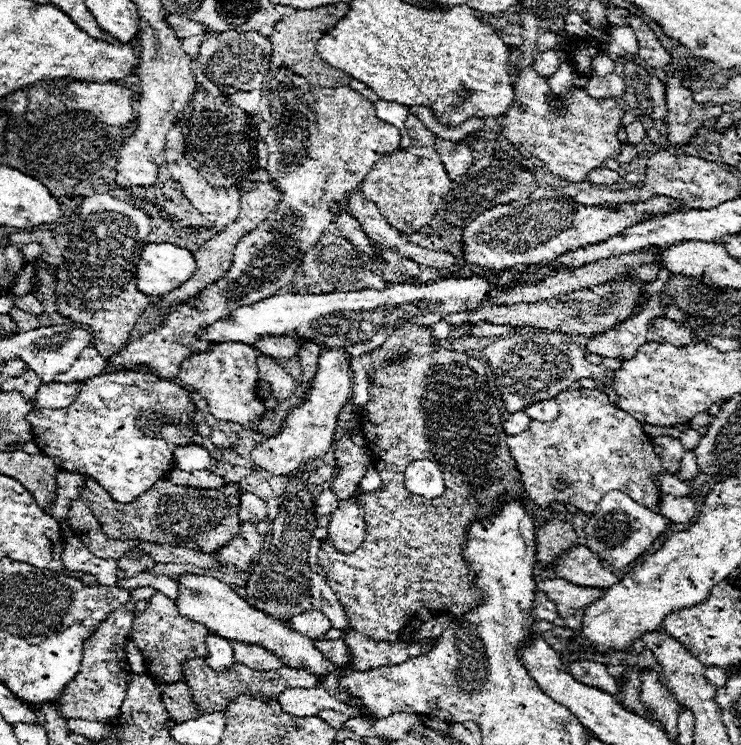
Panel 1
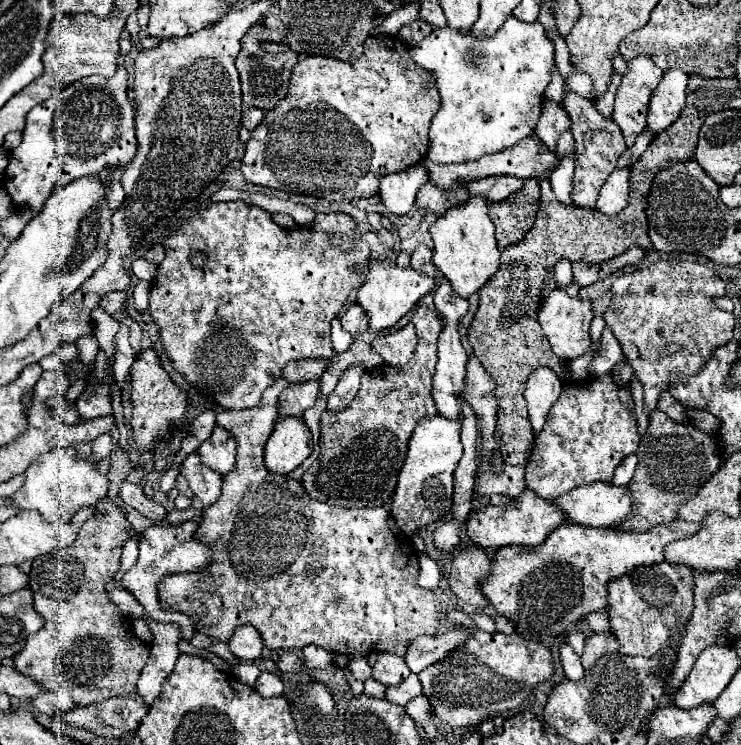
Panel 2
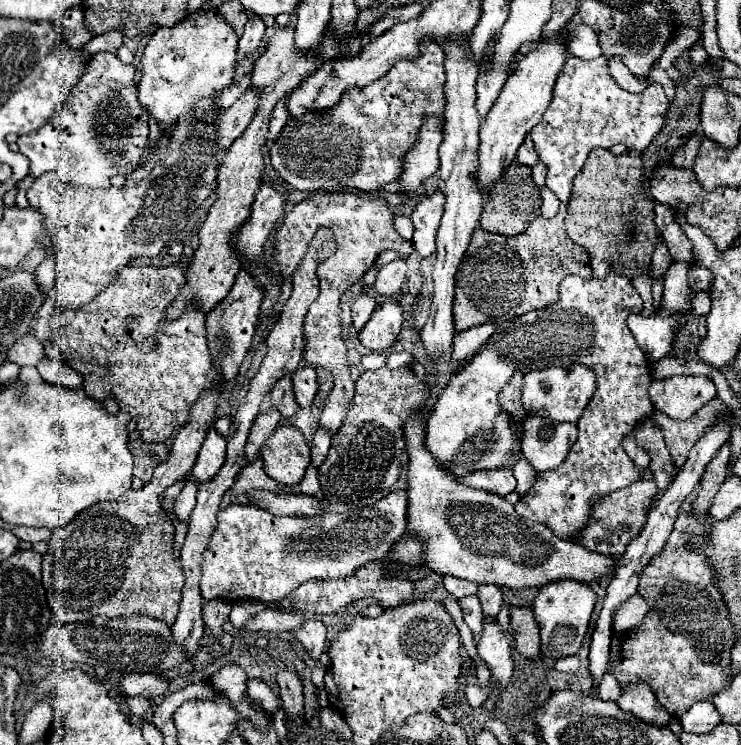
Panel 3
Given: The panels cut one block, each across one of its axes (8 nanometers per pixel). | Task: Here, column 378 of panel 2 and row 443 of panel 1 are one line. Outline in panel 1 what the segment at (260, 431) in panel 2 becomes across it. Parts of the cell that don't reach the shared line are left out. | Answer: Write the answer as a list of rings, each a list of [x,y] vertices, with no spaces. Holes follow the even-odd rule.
[[[564,390],[556,396],[556,402],[560,404],[560,414],[554,420],[532,420],[526,432],[506,436],[526,494],[542,508],[558,500],[572,502],[588,514],[594,514],[602,496],[612,490],[626,492],[646,508],[658,504],[660,490],[652,474],[664,472],[664,468],[642,424],[628,412],[616,408],[608,394],[600,390]]]

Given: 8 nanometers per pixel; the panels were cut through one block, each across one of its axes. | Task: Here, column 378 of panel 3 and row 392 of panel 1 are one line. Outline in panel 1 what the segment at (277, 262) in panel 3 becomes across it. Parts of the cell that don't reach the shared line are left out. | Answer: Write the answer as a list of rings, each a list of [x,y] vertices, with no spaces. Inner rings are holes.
[[[220,342],[214,344],[208,352],[198,352],[196,356],[184,360],[178,378],[182,378],[196,392],[204,394],[208,408],[216,420],[248,424],[254,422],[264,412],[262,400],[256,398],[254,394],[254,386],[258,382],[256,360],[258,360],[256,348],[242,342]]]

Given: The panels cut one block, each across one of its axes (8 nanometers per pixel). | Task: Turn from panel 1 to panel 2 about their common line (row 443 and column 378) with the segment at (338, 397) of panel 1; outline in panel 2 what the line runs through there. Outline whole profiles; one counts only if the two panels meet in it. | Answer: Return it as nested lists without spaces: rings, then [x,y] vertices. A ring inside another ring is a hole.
[[[372,262],[366,272],[366,282],[358,290],[358,304],[366,310],[370,318],[370,332],[380,332],[394,326],[422,296],[432,292],[434,286],[434,278],[418,274],[412,268],[402,270],[386,262]]]

